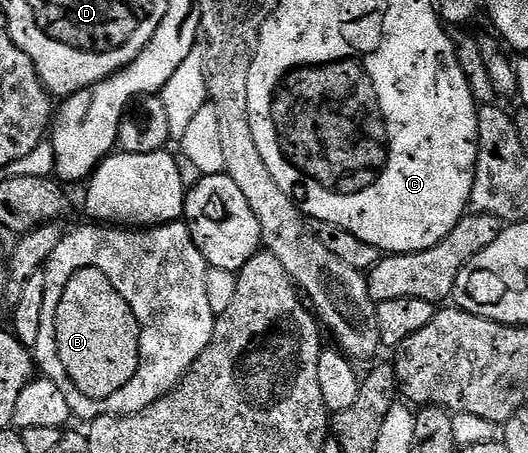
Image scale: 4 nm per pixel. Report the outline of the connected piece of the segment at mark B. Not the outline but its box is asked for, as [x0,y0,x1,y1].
[52,272,136,401]

